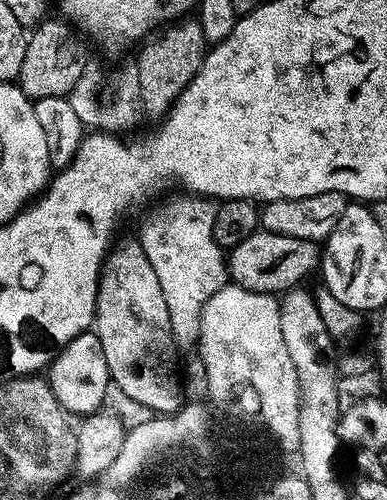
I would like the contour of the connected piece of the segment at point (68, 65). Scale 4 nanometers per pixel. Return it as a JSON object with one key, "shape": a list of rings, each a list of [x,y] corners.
{"shape":[[[46,19],[29,34],[23,67],[17,77],[16,84],[27,97],[34,101],[44,99],[48,95],[69,97],[70,92],[80,83],[80,75],[88,68],[86,49],[74,38],[76,29],[65,20]]]}

